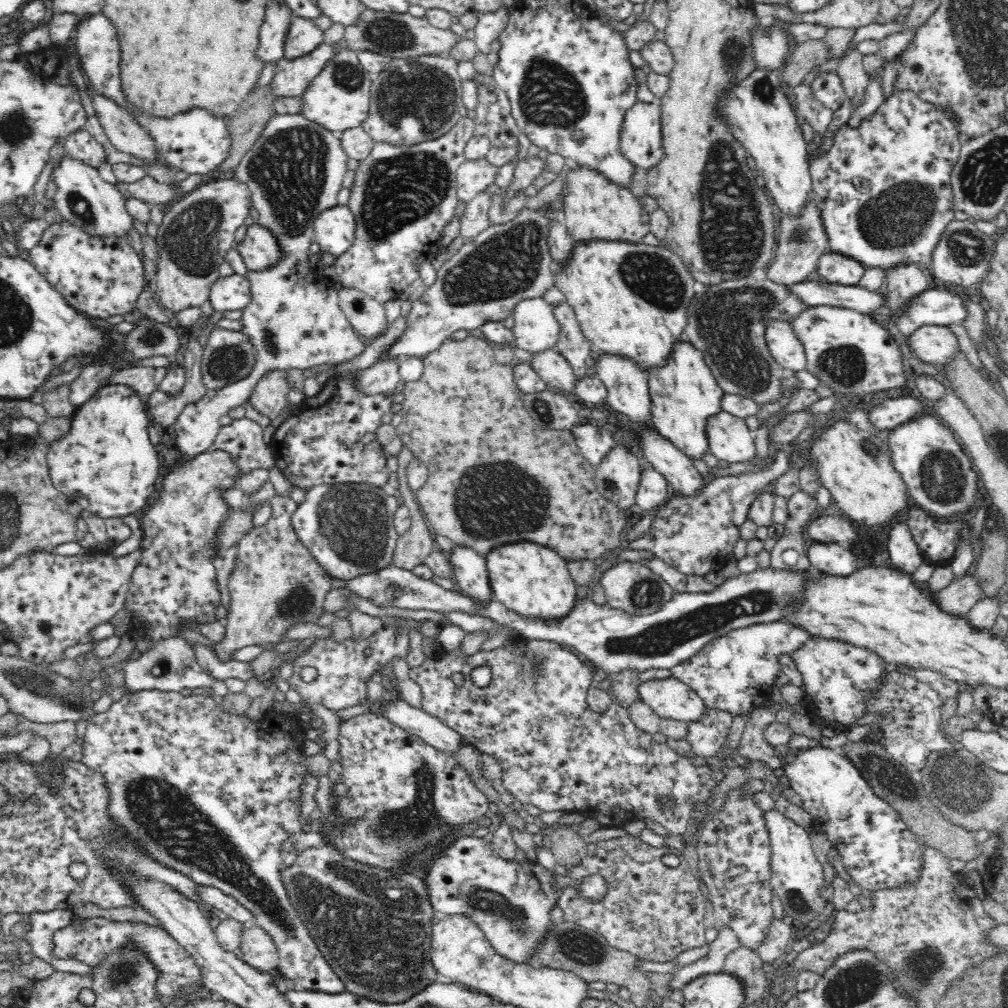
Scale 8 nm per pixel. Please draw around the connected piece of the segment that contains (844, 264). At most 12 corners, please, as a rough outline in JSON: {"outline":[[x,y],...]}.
{"outline":[[824,252],[815,278],[858,285],[864,266],[841,254]]}

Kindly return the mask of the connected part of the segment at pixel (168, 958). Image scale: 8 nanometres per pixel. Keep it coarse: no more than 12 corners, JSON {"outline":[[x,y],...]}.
{"outline":[[90,918],[54,932],[53,956],[96,966],[124,942],[158,968],[164,1006],[201,985],[195,960],[165,930]]}

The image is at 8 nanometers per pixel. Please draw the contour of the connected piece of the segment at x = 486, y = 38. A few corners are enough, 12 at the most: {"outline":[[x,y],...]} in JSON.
{"outline":[[505,7],[477,12],[474,41],[484,56],[509,24]]}

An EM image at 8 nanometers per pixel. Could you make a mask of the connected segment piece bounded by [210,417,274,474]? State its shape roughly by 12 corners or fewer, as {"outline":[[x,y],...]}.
{"outline":[[253,418],[220,427],[210,450],[232,453],[244,474],[274,460]]}

